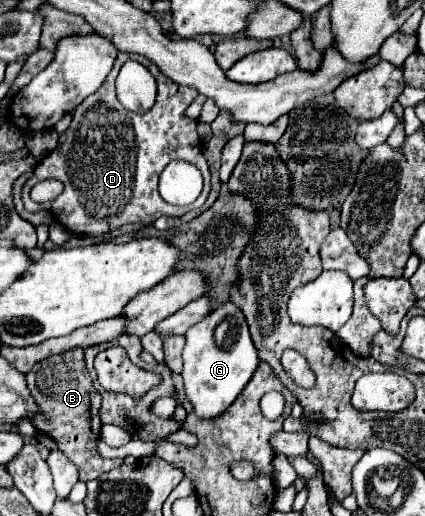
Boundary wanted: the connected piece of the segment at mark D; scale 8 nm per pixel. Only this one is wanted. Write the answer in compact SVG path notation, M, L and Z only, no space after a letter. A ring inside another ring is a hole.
M120 52L116 62L114 62L114 68L112 72L108 74L104 86L88 96L72 114L72 122L68 126L68 130L64 134L60 134L60 142L58 146L40 160L40 164L36 166L32 178L26 180L24 188L22 188L22 202L24 202L24 208L28 212L36 212L36 202L30 200L28 192L30 188L44 180L44 178L58 178L62 184L64 184L64 192L50 204L42 204L42 208L48 208L56 214L58 222L68 228L70 232L74 234L100 234L100 232L108 232L108 230L114 230L118 226L124 226L124 224L152 224L158 216L182 216L190 210L196 210L204 204L208 192L210 192L210 170L208 170L208 164L206 164L206 158L202 156L202 148L200 148L200 136L198 136L198 122L188 118L184 112L186 108L190 106L190 102L198 96L198 90L196 88L190 88L190 86L180 86L176 82L172 82L170 78L166 78L158 68L156 64L152 64L148 58L144 56L132 56L128 52ZM126 60L136 60L140 64L144 64L156 78L158 82L158 96L156 96L156 104L152 106L150 112L146 114L134 114L130 110L126 110L120 100L116 98L116 92L114 92L114 80L122 68L122 64ZM172 160L184 160L184 162L190 162L194 164L202 176L204 176L204 190L202 194L194 200L194 204L188 204L188 206L174 206L174 204L168 204L164 200L160 200L160 194L158 194L158 178L160 178L160 172L172 162Z

